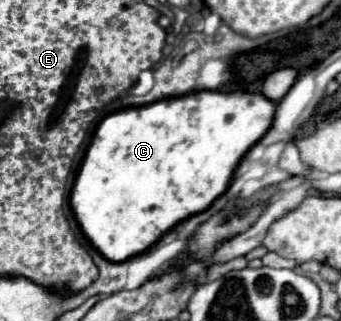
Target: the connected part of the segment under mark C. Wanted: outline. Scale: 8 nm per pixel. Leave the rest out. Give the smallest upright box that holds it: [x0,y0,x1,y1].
[70,91,275,263]

